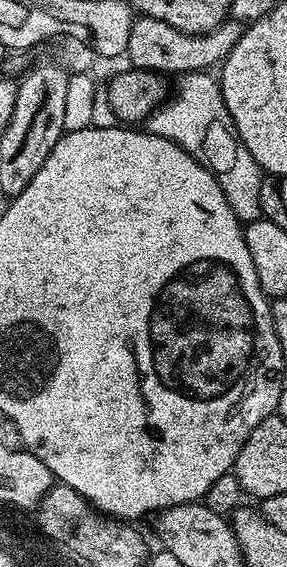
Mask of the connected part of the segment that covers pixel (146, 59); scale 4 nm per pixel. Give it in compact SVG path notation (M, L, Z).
M136 17L131 23L131 31L129 32L129 40L125 43L127 50L127 58L132 67L137 70L152 70L155 74L164 76L182 76L185 74L193 74L196 72L207 72L212 68L218 67L229 56L229 52L233 52L233 48L237 48L237 40L241 40L245 26L236 18L228 17L220 26L213 28L208 34L186 34L181 32L181 28L173 28L173 24L165 24L165 20L157 20L156 18Z

